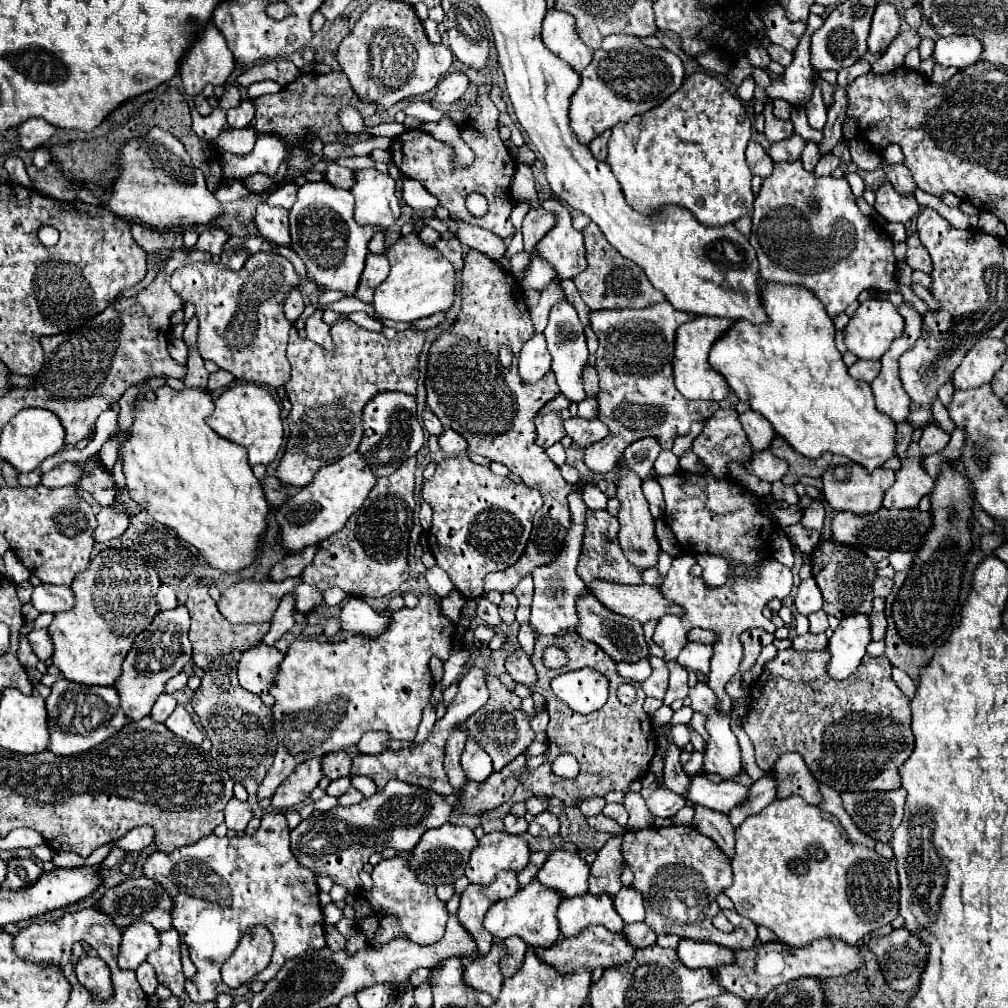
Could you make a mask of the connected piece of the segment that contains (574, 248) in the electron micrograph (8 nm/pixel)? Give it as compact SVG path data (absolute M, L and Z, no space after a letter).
M546 200L548 212L556 216L554 228L536 244L536 254L550 262L560 280L574 278L586 270L586 250L582 232L574 230L570 212L556 200Z

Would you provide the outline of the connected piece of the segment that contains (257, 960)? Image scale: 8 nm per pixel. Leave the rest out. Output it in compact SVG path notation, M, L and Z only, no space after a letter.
M256 926L254 930L250 930L250 934L244 936L232 958L224 962L222 980L230 988L238 988L250 982L258 972L262 972L270 964L272 950L274 944L270 932L264 926Z

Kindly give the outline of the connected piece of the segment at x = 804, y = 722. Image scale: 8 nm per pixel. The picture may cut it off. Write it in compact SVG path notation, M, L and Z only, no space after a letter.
M794 648L780 650L778 656L766 664L764 672L751 686L751 704L744 731L756 748L762 746L762 754L756 754L760 770L770 772L776 760L786 752L798 752L812 776L832 786L838 792L862 792L862 790L896 790L900 788L898 766L910 756L914 748L914 736L910 730L910 700L890 678L892 664L888 658L868 656L862 658L858 670L846 680L834 680L826 672L826 650L822 652L798 652Z

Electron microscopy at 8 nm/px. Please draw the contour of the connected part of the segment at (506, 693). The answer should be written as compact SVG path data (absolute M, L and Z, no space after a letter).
M490 676L488 690L490 702L486 702L486 706L482 706L482 710L478 710L474 718L470 718L470 722L466 722L466 726L462 728L468 734L474 734L474 738L478 738L478 744L494 760L494 770L502 770L534 742L534 732L530 728L530 716L522 712L520 698L512 690L508 690L496 676Z

